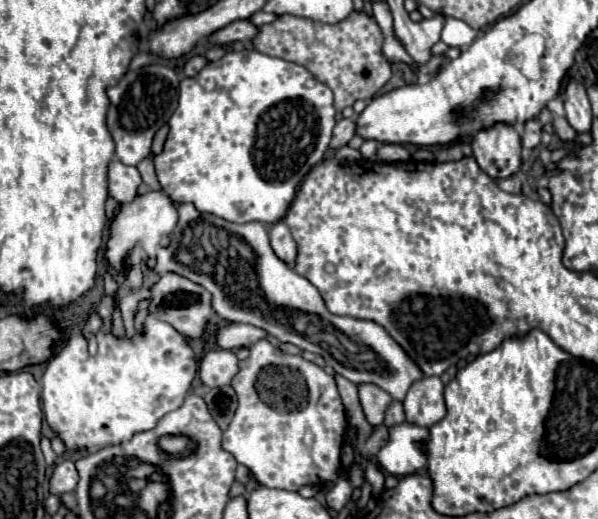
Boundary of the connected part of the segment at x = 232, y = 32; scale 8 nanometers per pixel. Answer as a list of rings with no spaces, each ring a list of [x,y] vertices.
[[[244,19],[244,21],[234,21],[234,23],[218,29],[218,33],[214,33],[210,37],[210,41],[220,43],[220,45],[234,43],[234,41],[252,41],[258,33],[260,33],[260,27],[254,25],[252,21]]]

